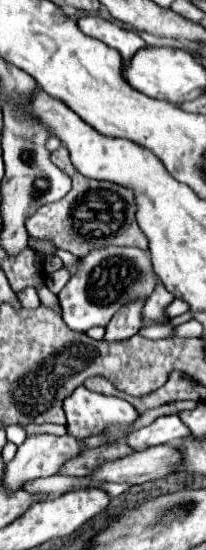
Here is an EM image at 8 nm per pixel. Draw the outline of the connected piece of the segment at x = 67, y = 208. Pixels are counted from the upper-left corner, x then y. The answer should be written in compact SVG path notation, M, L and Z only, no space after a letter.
M61 146L51 154L51 160L73 180L73 190L59 202L51 202L41 206L29 220L25 220L25 228L29 236L35 238L51 238L53 244L61 250L69 250L71 254L83 258L95 248L105 248L105 246L135 246L141 250L147 250L147 238L141 232L135 212L135 196L131 188L105 182L105 180L91 180L81 176L75 166L71 164L69 150Z

